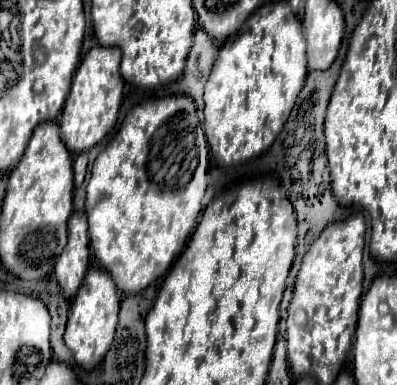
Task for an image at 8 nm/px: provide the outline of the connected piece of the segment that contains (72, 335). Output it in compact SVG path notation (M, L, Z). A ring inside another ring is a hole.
M90 267L84 277L84 283L80 285L76 297L72 299L66 333L64 333L64 343L74 353L78 367L94 369L104 359L106 351L114 341L118 309L120 309L120 293L114 285L114 279L104 269Z

